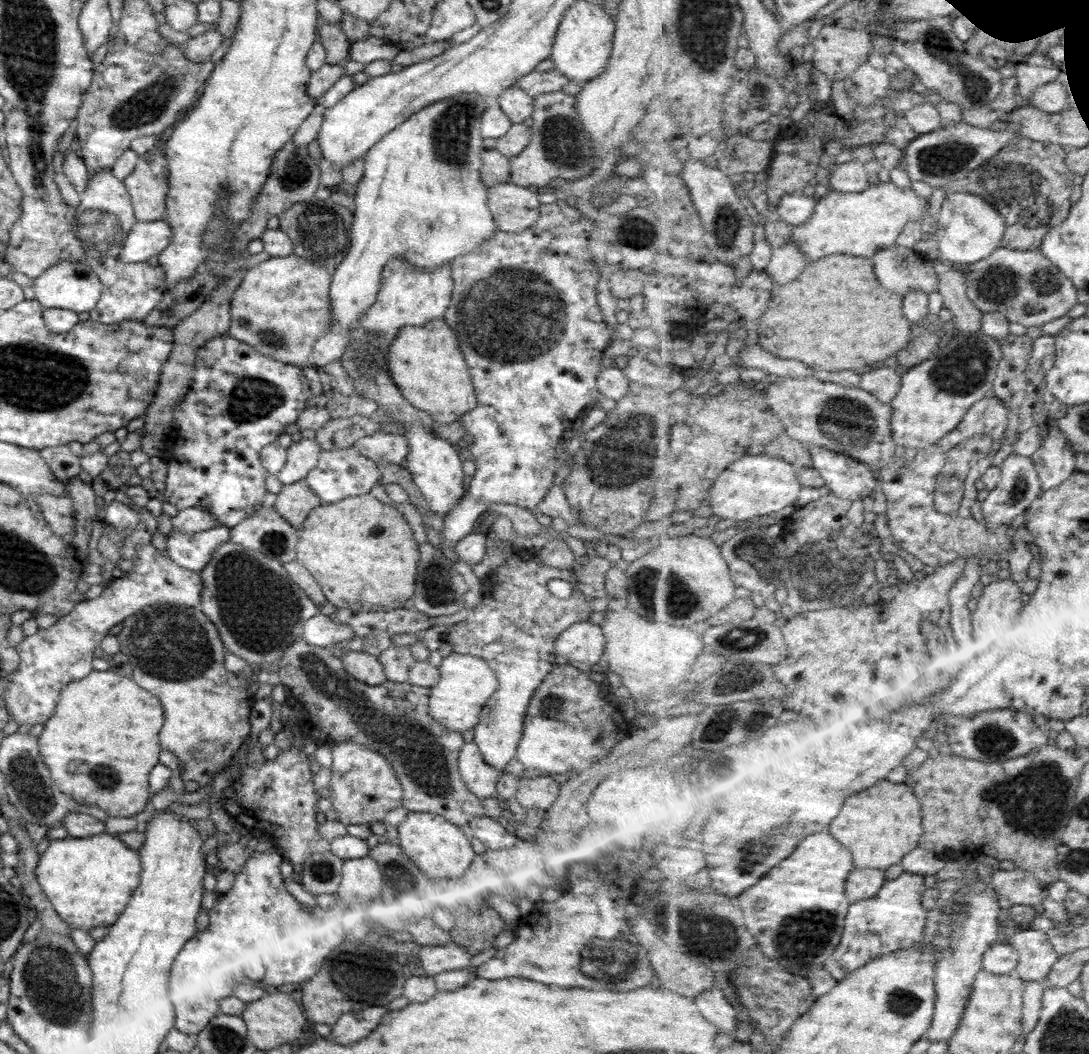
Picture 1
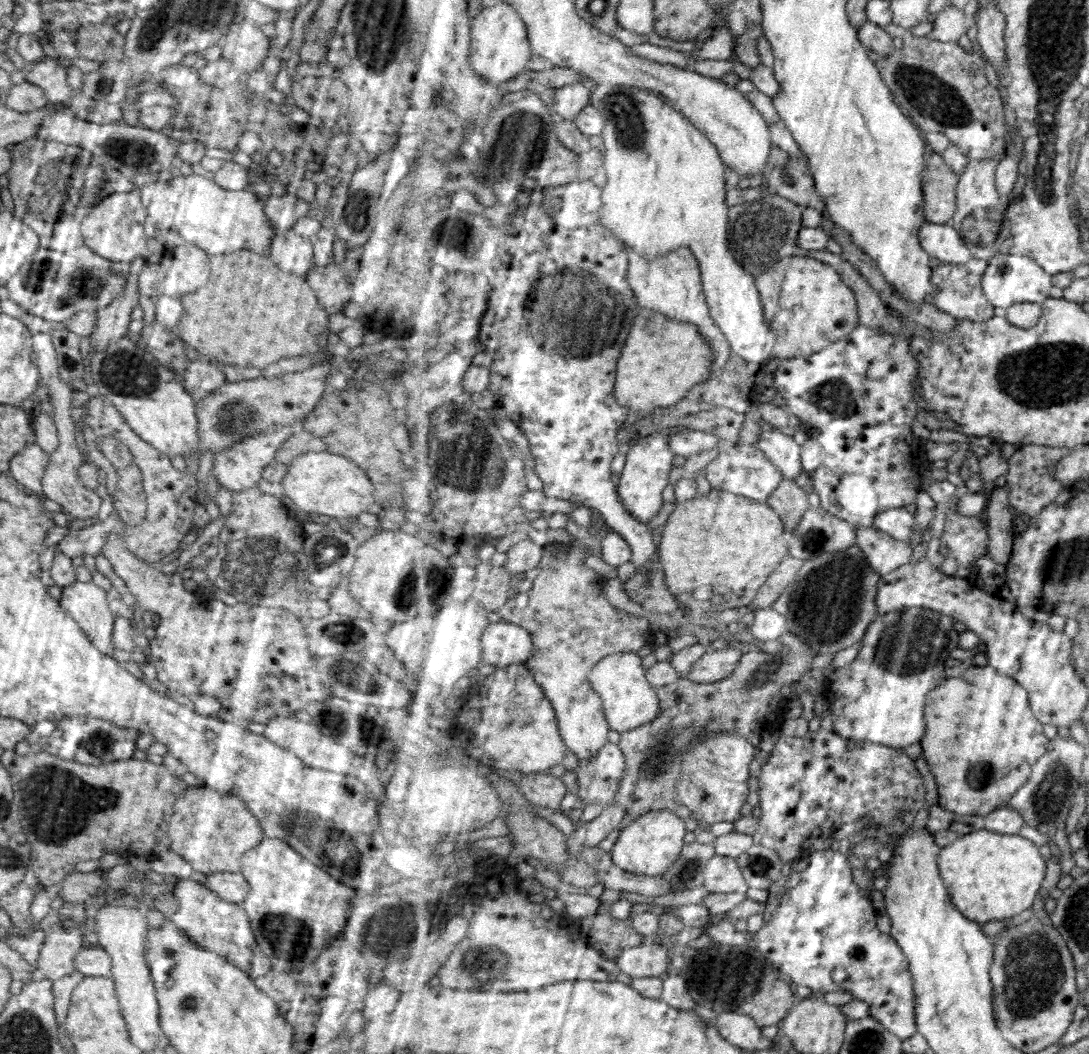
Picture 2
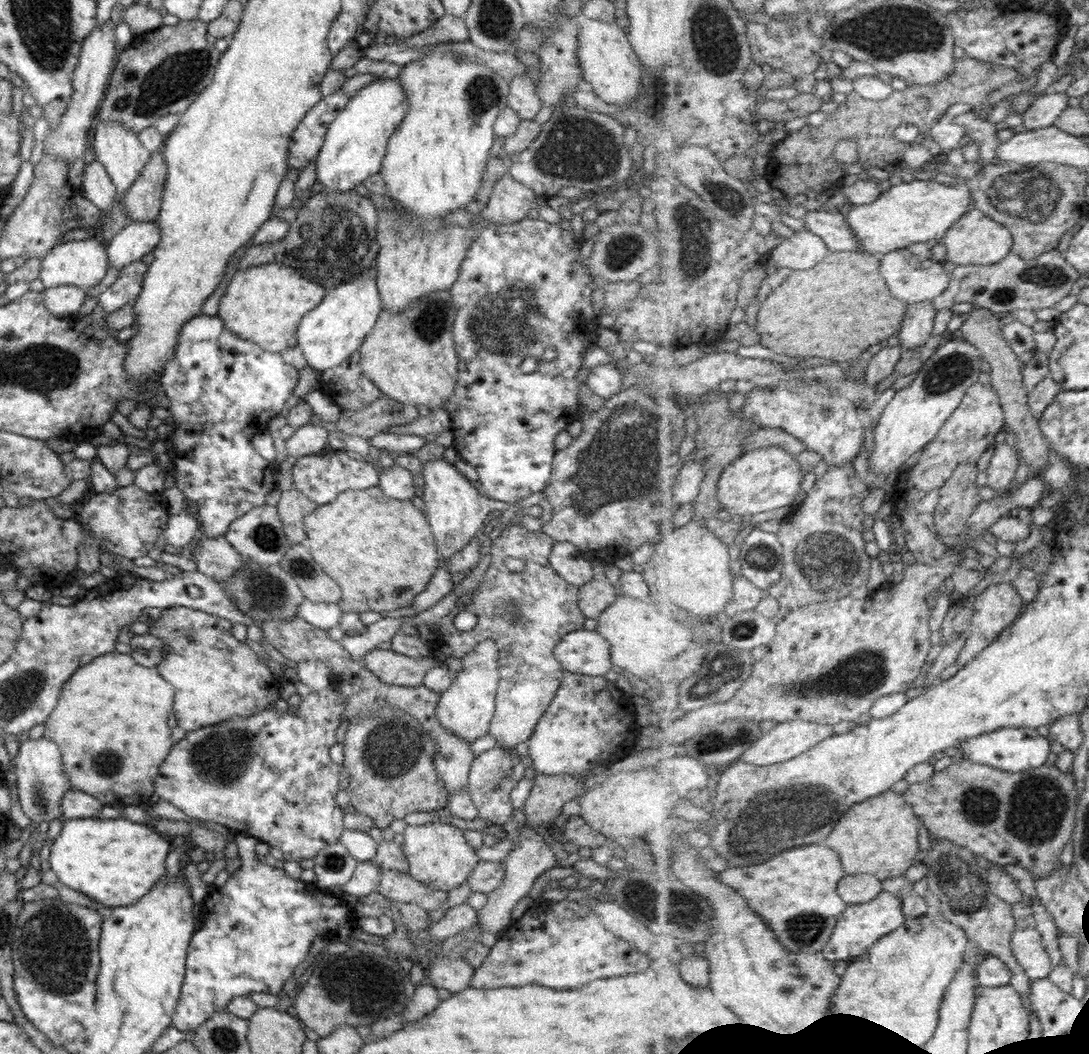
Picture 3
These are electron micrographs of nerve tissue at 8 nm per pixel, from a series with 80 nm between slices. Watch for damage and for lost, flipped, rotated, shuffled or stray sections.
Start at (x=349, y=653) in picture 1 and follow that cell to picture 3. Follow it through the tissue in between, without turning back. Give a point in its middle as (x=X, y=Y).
(x=390, y=668)

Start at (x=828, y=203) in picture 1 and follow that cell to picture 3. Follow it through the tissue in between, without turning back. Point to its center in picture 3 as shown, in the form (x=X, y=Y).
(x=918, y=211)

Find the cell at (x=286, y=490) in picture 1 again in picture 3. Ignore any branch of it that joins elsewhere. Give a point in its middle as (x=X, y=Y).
(x=293, y=506)

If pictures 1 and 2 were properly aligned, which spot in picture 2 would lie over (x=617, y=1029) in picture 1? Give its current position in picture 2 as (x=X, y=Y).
(x=476, y=1031)

